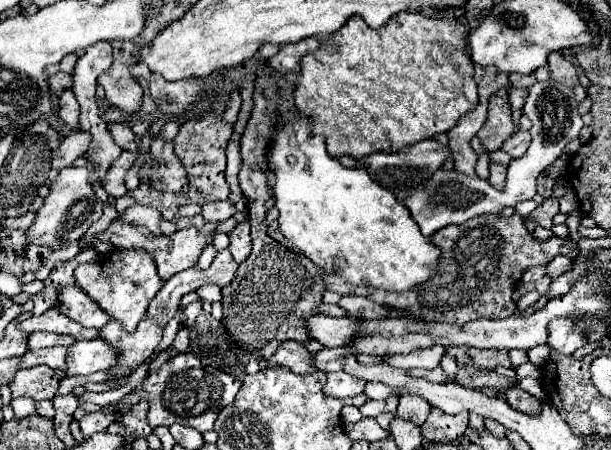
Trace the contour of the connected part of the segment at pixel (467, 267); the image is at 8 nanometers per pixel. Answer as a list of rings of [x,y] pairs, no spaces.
[[[496,214],[476,216],[462,224],[450,224],[440,228],[432,236],[432,244],[442,250],[436,274],[424,284],[414,286],[408,292],[380,292],[370,290],[372,302],[402,310],[420,320],[438,320],[450,324],[464,324],[478,318],[508,318],[516,310],[512,300],[514,286],[530,266],[546,264],[558,254],[576,258],[578,244],[570,238],[552,236],[546,242],[538,242],[524,226],[520,214],[502,218]]]

